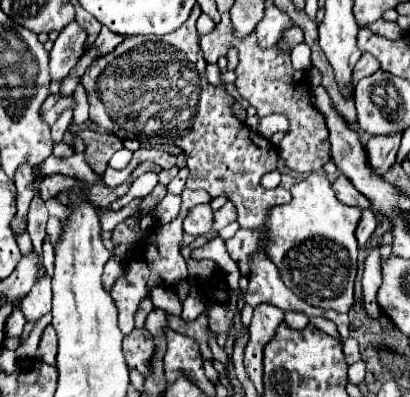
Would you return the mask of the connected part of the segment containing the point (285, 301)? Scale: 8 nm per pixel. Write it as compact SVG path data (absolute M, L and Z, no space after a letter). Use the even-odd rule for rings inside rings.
M257 253L253 263L251 263L249 291L246 291L243 298L253 309L259 307L259 303L271 303L273 307L279 307L281 311L297 311L297 313L303 313L307 317L325 317L337 325L341 341L345 341L349 335L347 315L337 313L337 311L325 311L325 309L311 307L303 299L293 295L285 287L285 283L281 281L279 269L263 253Z

